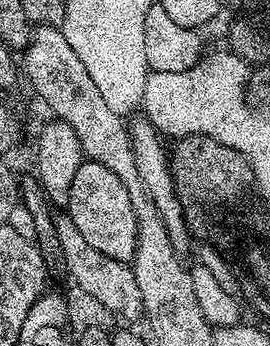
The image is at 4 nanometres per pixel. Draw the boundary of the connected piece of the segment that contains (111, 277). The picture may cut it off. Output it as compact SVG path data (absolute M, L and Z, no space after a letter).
M57 217L56 227L58 240L62 240L63 269L68 269L68 274L76 281L77 288L82 293L89 294L98 305L105 306L110 313L117 314L120 318L141 317L144 314L142 292L138 292L138 280L134 280L131 265L98 252L98 248L94 248L82 237L82 232L78 232L71 218Z

